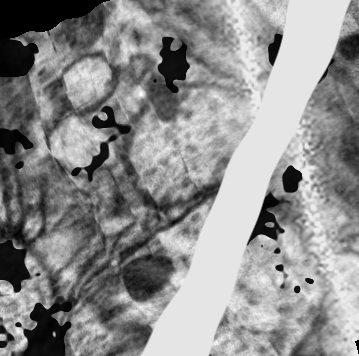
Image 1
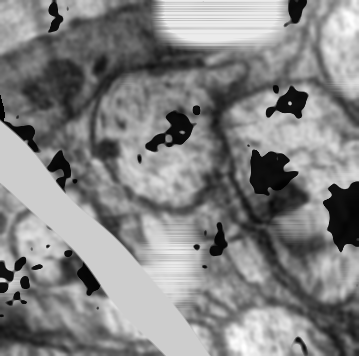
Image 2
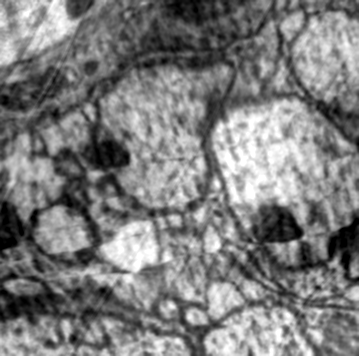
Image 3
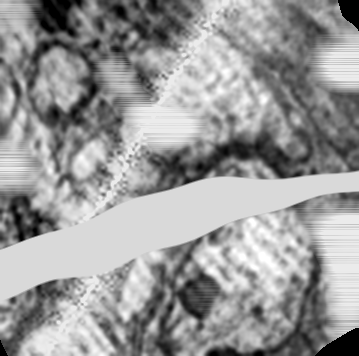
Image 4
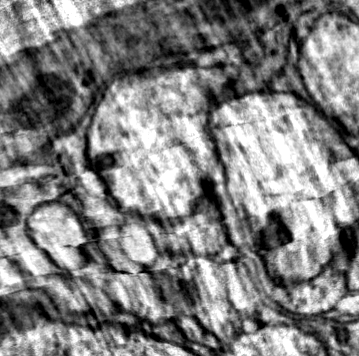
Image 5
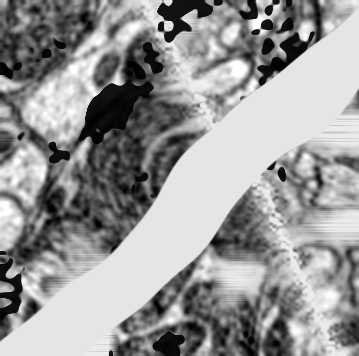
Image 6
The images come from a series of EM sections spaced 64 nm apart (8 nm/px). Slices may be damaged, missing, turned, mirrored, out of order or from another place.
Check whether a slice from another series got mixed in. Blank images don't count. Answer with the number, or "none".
6

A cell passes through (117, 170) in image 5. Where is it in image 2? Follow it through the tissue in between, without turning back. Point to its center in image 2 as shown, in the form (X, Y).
(145, 129)

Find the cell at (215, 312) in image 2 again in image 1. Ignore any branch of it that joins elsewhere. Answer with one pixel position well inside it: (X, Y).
(32, 226)

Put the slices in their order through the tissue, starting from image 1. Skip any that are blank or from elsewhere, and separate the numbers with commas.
1, 3, 4, 2, 5

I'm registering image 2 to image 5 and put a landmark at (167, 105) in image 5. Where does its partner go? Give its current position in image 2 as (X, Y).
(167, 103)

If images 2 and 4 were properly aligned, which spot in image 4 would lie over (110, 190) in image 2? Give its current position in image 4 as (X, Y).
(106, 106)

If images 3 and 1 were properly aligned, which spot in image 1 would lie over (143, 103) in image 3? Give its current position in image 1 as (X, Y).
(225, 124)

